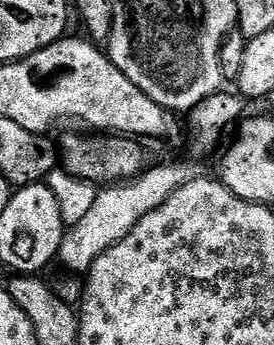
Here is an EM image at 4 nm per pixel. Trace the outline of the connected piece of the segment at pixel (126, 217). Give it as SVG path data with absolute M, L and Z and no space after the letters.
M157 165L146 168L139 177L124 183L114 183L98 192L91 211L79 223L68 226L61 240L59 261L73 273L88 274L89 268L115 243L123 240L132 229L155 207L159 207L176 189L202 176L203 169L197 165Z

